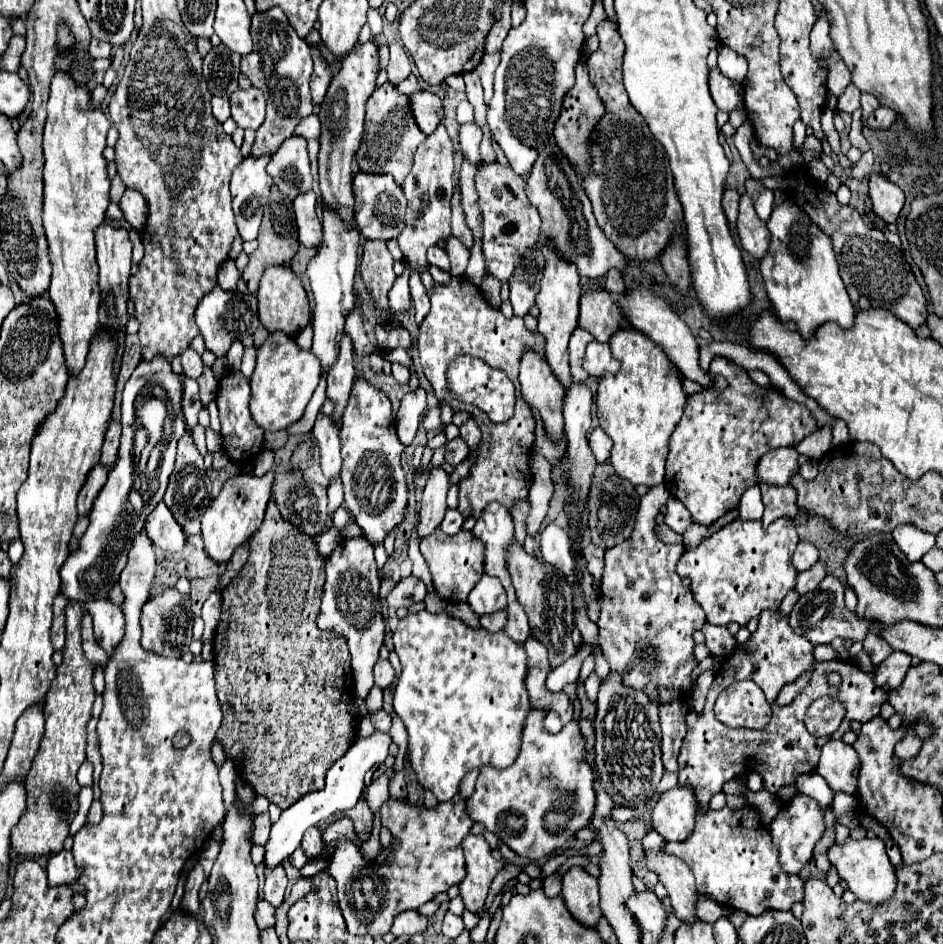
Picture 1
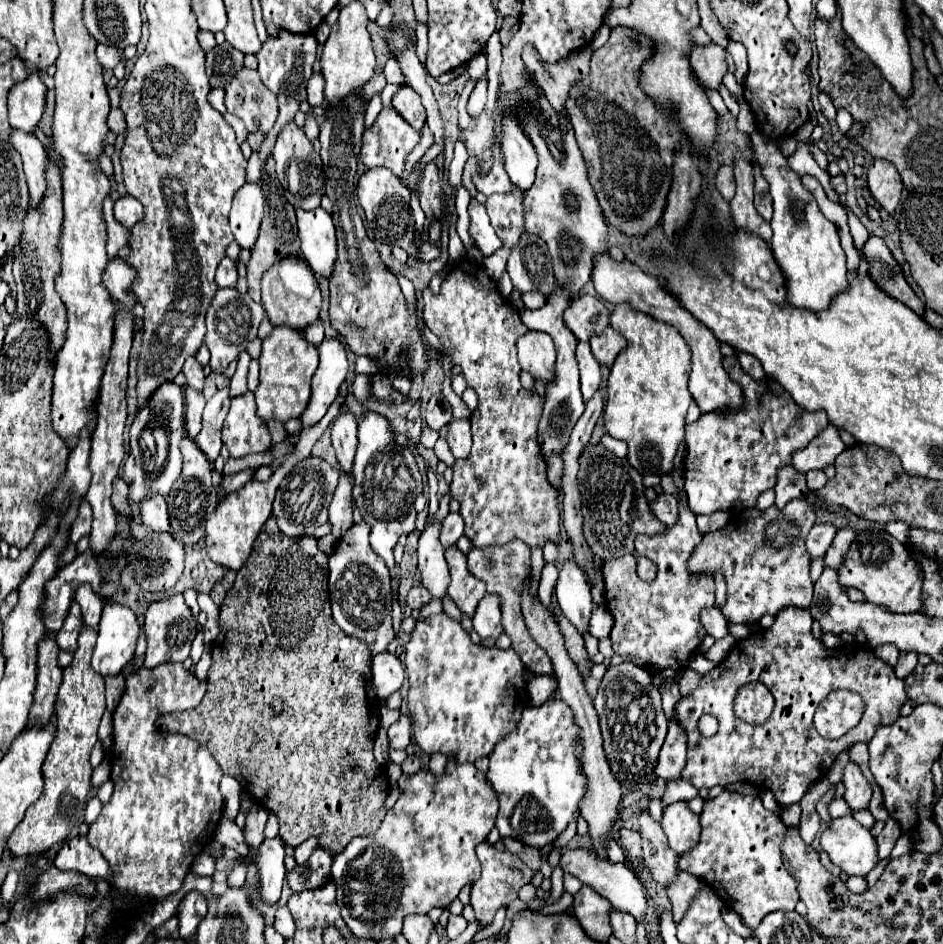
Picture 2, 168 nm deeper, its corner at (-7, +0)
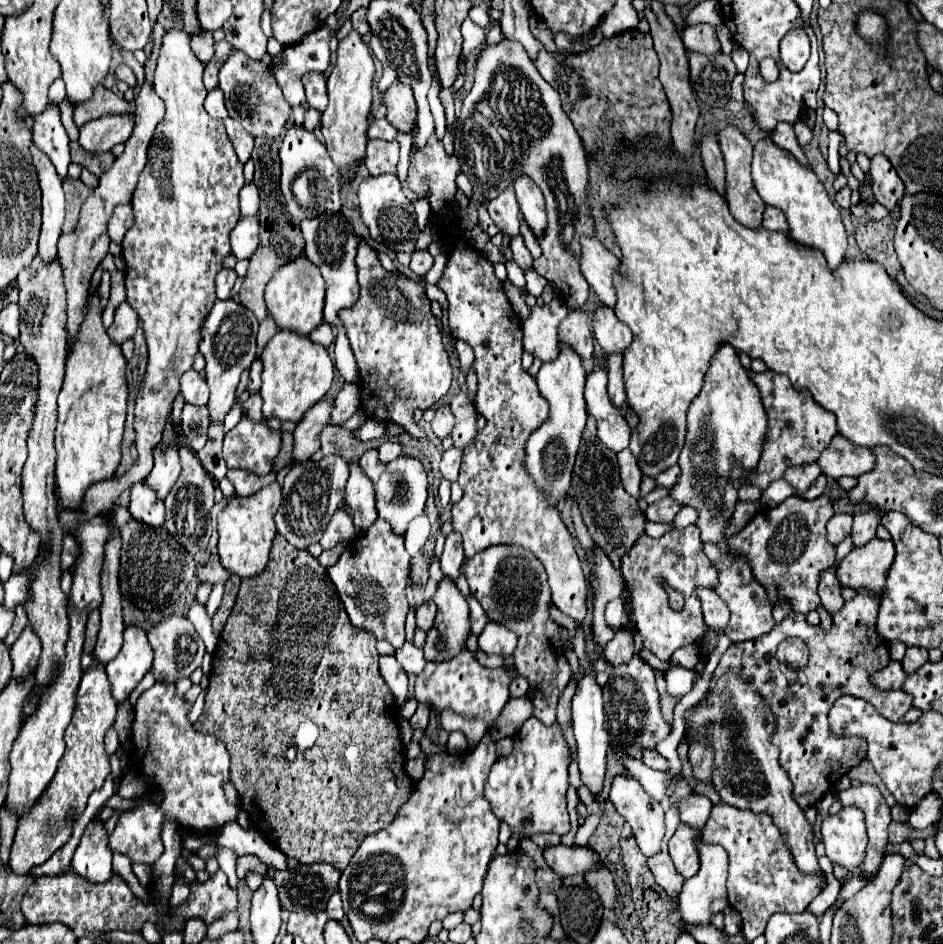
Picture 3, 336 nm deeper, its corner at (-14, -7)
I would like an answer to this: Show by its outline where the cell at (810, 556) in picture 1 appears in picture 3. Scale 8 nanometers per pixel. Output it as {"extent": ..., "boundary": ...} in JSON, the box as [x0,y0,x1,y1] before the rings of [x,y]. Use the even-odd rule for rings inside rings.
{"extent":[828,514,852,544],"boundary":[[[834,514],[828,522],[828,542],[840,544],[852,532],[852,514]]]}

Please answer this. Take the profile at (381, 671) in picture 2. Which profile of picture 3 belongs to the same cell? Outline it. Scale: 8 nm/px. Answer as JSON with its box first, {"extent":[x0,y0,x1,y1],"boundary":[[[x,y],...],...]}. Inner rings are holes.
{"extent":[380,656,408,706],"boundary":[[[380,656],[380,674],[390,686],[396,702],[402,706],[406,702],[408,678],[406,678],[406,672],[400,668],[398,660],[394,656]]]}

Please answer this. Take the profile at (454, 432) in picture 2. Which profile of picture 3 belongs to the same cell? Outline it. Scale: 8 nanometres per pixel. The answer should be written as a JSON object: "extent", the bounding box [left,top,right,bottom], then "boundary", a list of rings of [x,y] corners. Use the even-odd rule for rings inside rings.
{"extent":[450,392,476,450],"boundary":[[[456,392],[450,396],[450,408],[452,414],[456,418],[454,430],[452,430],[452,438],[454,438],[454,446],[464,450],[476,436],[476,408],[470,402],[466,392]]]}

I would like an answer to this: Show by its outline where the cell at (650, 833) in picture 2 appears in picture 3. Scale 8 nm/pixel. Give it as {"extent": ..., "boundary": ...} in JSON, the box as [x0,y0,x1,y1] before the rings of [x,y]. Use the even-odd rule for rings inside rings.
{"extent":[610,772,664,856],"boundary":[[[628,772],[614,776],[612,790],[610,790],[610,802],[614,804],[616,812],[632,826],[634,840],[636,840],[638,848],[642,850],[642,854],[654,856],[658,852],[662,838],[664,838],[664,808],[662,808],[662,804],[644,790],[644,786],[640,784],[638,778],[634,778]]]}

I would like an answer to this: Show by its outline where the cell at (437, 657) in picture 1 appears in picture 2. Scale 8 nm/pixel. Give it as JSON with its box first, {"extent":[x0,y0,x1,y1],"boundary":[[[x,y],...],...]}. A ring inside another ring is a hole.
{"extent":[405,613,527,763],"boundary":[[[447,613],[431,615],[415,623],[411,639],[405,645],[405,671],[409,677],[407,707],[413,739],[427,755],[443,753],[457,763],[475,763],[477,759],[487,757],[501,739],[511,735],[521,719],[521,711],[527,707],[527,681],[523,679],[525,667],[517,653],[513,653],[511,647],[499,649],[475,645],[461,623]]]}

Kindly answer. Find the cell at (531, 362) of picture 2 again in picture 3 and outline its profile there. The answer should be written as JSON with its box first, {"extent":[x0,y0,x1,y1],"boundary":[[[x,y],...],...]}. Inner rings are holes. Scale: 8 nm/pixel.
{"extent":[522,298,568,362],"boundary":[[[554,298],[548,304],[530,308],[530,316],[522,320],[524,350],[542,362],[550,362],[558,356],[558,324],[568,314],[568,306],[562,298]]]}

